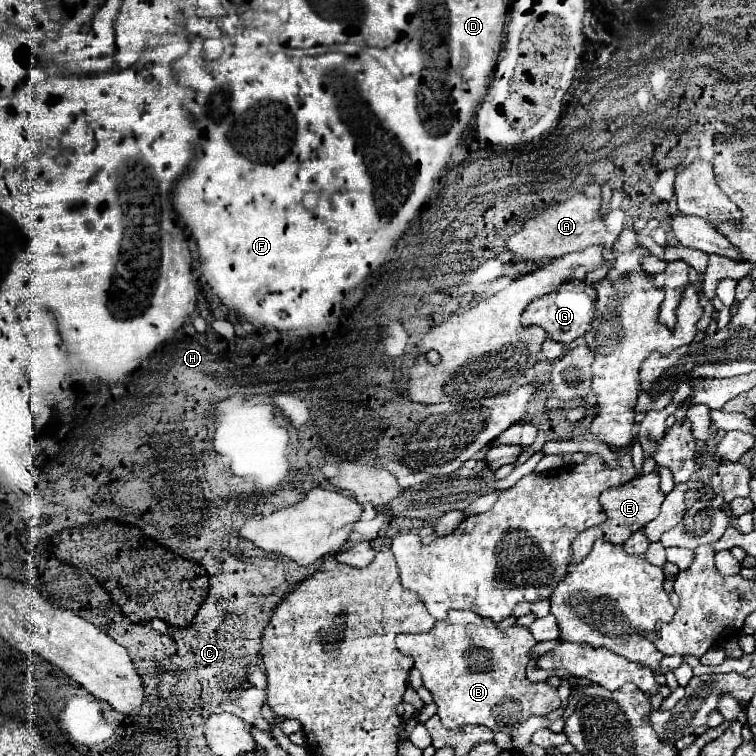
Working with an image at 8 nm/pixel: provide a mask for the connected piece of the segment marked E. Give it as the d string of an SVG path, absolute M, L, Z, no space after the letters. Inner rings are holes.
M650 472L650 474L642 474L642 476L636 476L634 480L618 486L618 488L608 488L602 492L600 496L600 504L606 512L606 522L600 524L600 526L594 526L594 528L588 528L584 530L582 534L576 536L576 540L572 542L572 550L574 550L574 556L572 556L572 566L586 558L594 540L598 538L604 538L612 544L624 544L634 532L642 530L652 518L658 516L660 512L660 504L664 500L664 494L658 492L658 484L660 484L660 474L658 472Z

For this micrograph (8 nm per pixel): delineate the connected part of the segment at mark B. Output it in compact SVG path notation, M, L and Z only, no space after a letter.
M450 610L444 620L438 620L432 630L422 634L398 634L396 646L402 654L414 658L414 668L420 670L424 686L432 692L438 706L438 716L446 728L458 728L466 724L482 724L494 732L512 734L530 716L544 716L560 708L560 698L554 686L546 682L530 682L526 678L526 666L530 652L536 646L534 636L524 626L510 626L500 630L490 618L476 616L466 610Z

